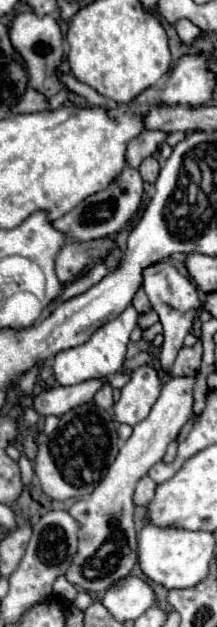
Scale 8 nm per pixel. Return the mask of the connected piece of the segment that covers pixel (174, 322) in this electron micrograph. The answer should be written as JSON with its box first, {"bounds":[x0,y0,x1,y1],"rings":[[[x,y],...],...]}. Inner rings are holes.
{"bounds":[143,261,201,373],"rings":[[[161,261],[161,265],[149,265],[149,269],[145,269],[143,273],[143,289],[151,301],[151,307],[157,311],[157,315],[161,317],[161,325],[163,325],[163,347],[159,353],[159,363],[161,363],[161,371],[163,373],[171,373],[175,357],[179,353],[179,349],[183,347],[183,339],[191,329],[195,311],[201,307],[199,301],[199,291],[197,287],[183,277],[173,265],[169,265],[167,261]]]}

